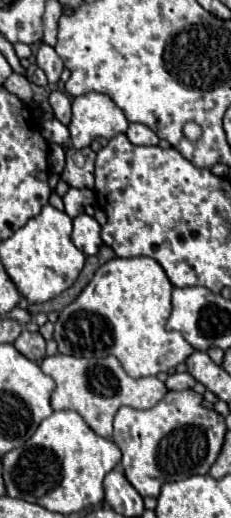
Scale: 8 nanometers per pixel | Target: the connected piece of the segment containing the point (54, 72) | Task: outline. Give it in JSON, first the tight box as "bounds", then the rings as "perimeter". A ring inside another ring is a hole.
{"bounds":[37,43,63,83],"perimeter":[[[45,43],[39,47],[37,65],[39,65],[39,69],[45,71],[49,83],[57,83],[60,80],[61,71],[63,71],[63,61],[59,59],[59,55],[55,53],[53,47],[49,47]]]}

